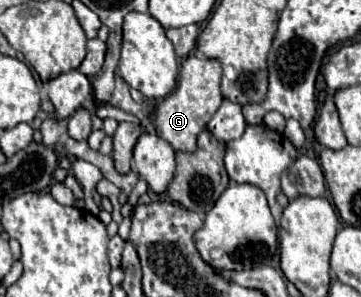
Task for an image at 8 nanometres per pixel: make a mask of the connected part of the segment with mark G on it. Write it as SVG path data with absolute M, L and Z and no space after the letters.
M190 55L188 59L184 59L180 67L178 87L156 109L156 131L176 151L196 149L198 133L206 127L210 115L214 115L214 111L222 103L220 81L222 81L222 65L216 59L206 59L200 55Z

